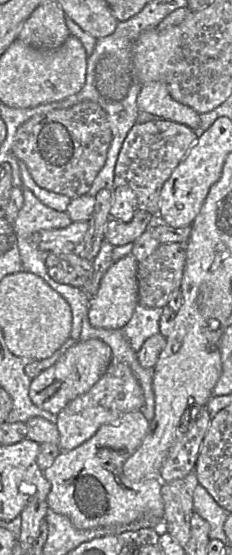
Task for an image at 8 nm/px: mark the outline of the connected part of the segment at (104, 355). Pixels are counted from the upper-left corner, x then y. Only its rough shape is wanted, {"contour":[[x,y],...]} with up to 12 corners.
{"contour":[[100,339],[76,341],[32,380],[29,396],[58,415],[112,360]]}

